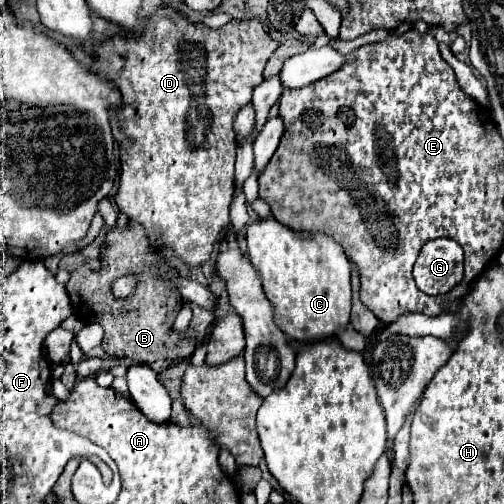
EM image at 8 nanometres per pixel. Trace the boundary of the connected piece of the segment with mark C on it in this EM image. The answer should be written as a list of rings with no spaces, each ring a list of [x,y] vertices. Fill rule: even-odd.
[[[268,216],[246,228],[246,240],[248,256],[260,270],[264,294],[274,308],[274,322],[282,326],[284,334],[302,342],[312,342],[330,338],[338,328],[346,328],[350,324],[350,260],[342,246],[334,242],[334,238],[326,234],[298,234],[274,220],[274,216]]]

